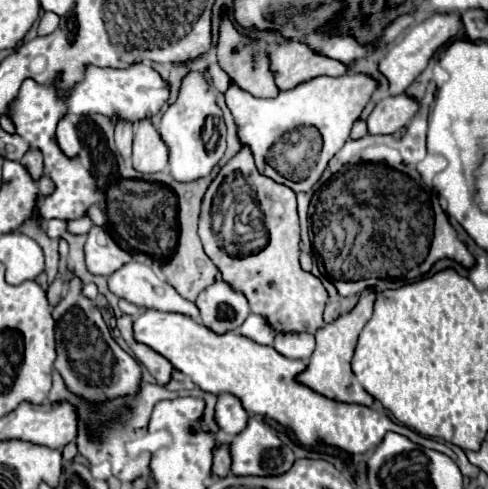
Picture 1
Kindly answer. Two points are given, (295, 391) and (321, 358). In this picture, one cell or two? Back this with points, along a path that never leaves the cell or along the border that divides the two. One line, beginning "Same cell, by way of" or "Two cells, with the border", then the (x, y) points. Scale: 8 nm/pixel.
Two cells, with the border (306, 360), (307, 369), (301, 372), (301, 375), (298, 377), (300, 383), (334, 401), (374, 406)

